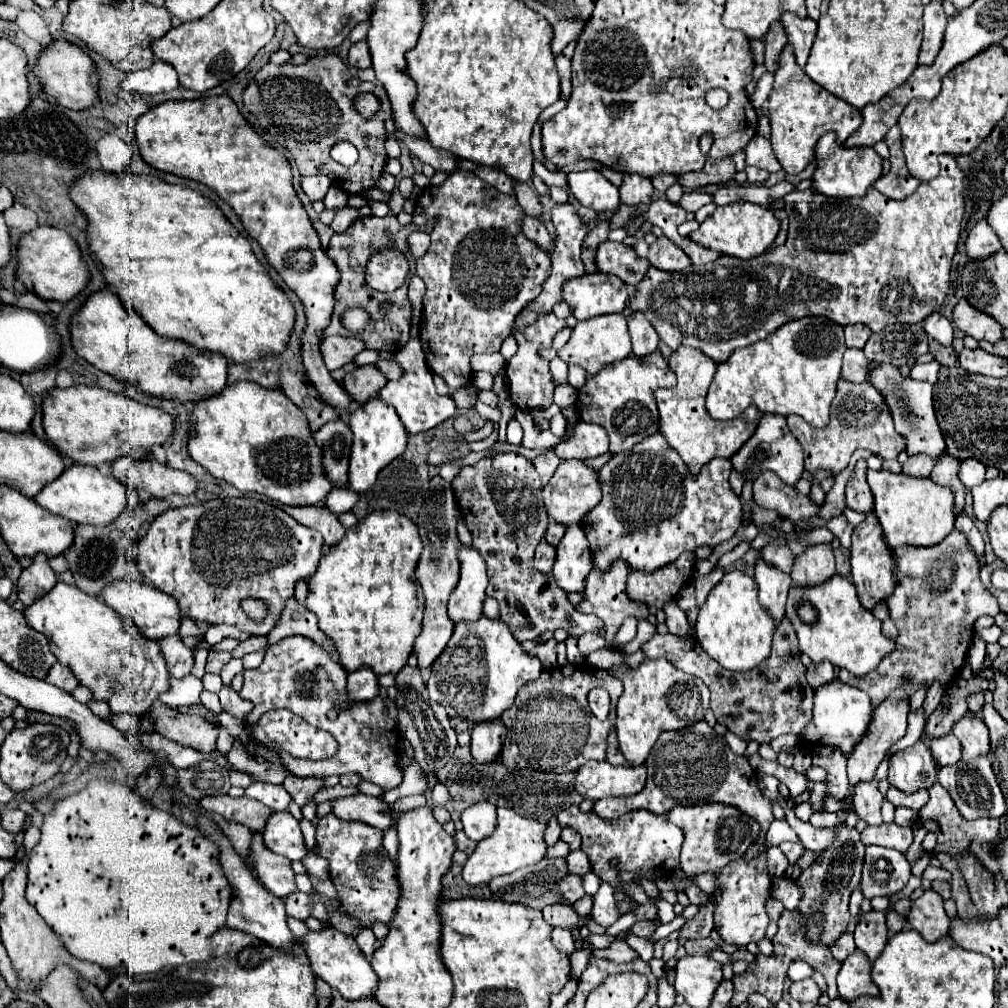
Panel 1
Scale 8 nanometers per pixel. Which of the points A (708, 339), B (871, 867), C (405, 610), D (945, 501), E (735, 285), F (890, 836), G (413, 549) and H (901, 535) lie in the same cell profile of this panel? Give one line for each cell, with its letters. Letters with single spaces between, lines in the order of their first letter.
A E
B
C G
D H
F

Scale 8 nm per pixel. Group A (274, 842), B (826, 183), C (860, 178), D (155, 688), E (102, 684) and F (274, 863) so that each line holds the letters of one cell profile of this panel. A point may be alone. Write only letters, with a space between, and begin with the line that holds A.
A
B C
D E
F

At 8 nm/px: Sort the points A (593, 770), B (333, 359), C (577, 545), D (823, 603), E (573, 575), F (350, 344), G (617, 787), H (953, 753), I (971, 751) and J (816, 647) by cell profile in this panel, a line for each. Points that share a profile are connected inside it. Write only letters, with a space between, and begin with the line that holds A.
A G
B F
C E
D J
H
I

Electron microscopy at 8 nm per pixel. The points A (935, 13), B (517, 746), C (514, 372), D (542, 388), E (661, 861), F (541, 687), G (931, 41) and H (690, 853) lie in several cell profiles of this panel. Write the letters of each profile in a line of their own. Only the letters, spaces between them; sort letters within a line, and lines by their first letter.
A G
B F
C D
E
H

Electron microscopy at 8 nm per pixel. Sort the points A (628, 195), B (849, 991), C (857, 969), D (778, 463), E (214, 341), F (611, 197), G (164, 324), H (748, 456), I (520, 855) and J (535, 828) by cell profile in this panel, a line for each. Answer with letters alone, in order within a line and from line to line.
A
B C
D H
E G
F
I J

